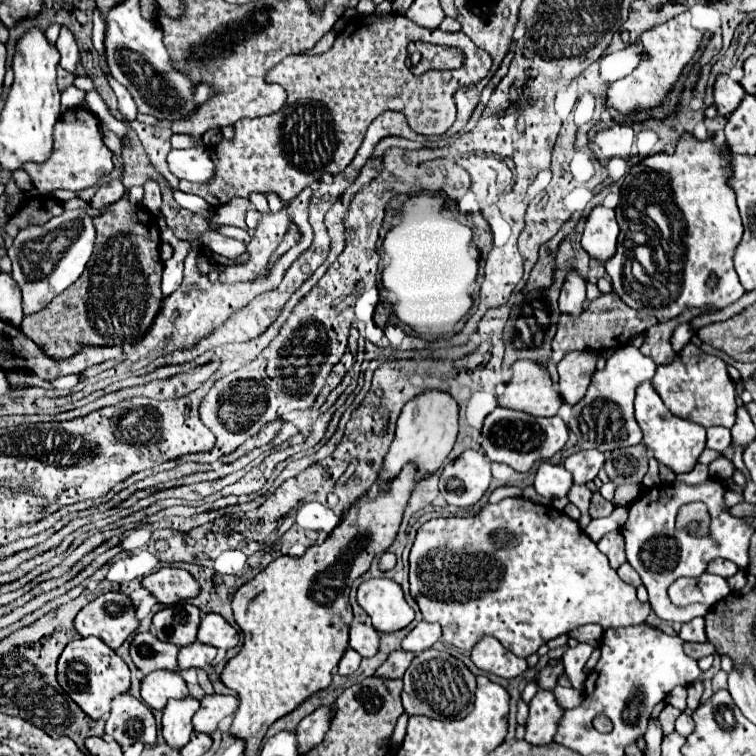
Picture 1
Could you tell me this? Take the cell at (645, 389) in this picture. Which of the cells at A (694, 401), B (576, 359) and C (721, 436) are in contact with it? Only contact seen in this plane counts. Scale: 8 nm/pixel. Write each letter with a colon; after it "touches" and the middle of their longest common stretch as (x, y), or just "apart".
A: touches (669, 409)
B: apart
C: touches (706, 438)

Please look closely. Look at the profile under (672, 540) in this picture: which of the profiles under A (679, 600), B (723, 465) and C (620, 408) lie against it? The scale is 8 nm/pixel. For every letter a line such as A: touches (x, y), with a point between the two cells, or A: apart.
A: touches (669, 597)
B: touches (716, 478)
C: apart

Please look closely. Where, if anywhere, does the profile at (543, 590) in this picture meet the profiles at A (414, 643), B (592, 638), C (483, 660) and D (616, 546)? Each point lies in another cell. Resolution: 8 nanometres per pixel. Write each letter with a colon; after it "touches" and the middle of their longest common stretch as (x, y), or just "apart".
A: touches (436, 623)
B: touches (589, 623)
C: touches (501, 644)
D: touches (605, 556)

